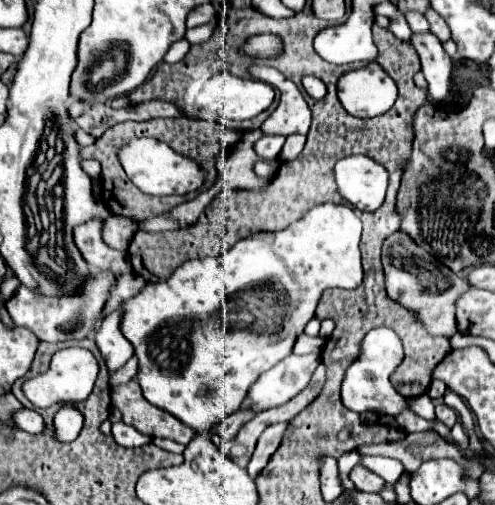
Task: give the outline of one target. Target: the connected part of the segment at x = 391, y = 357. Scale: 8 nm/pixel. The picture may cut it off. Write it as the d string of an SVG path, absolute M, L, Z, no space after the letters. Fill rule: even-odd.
M374 328L366 334L362 340L362 354L360 358L346 370L344 382L342 382L342 402L346 408L354 412L378 412L378 414L390 414L396 416L398 426L404 432L420 432L420 430L436 430L440 436L448 438L450 428L442 426L440 420L424 420L416 414L412 414L406 406L406 398L396 392L396 388L390 384L390 374L394 368L402 362L404 348L398 338L398 334L392 328Z

